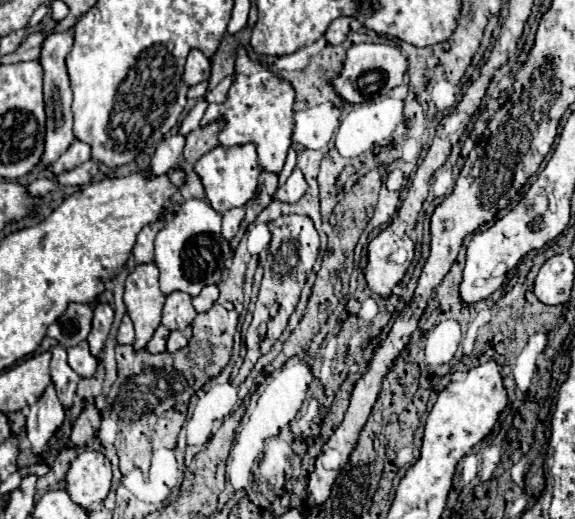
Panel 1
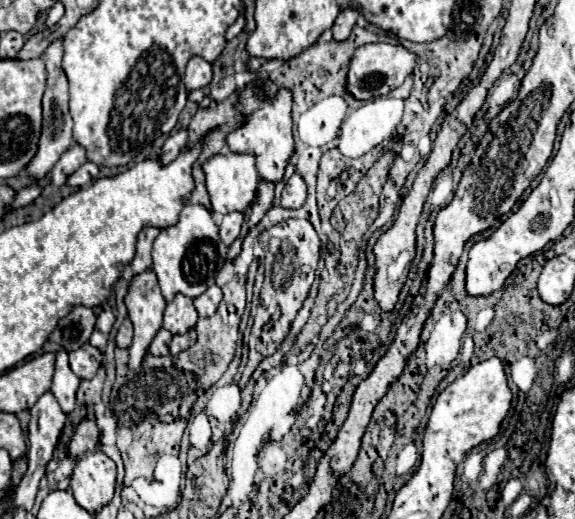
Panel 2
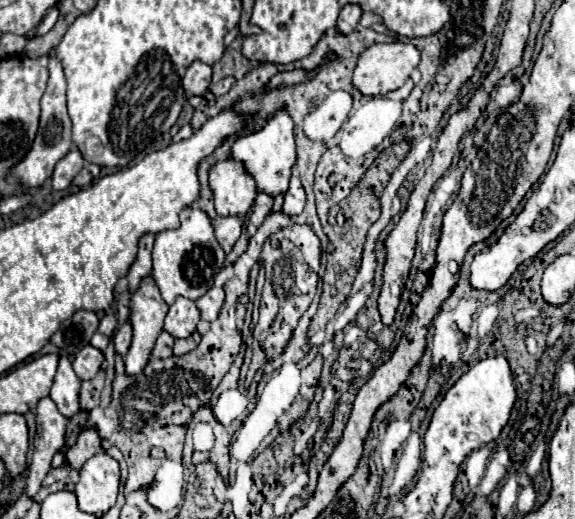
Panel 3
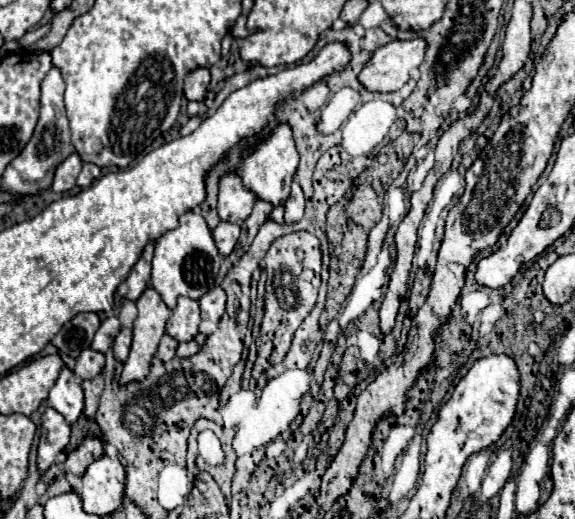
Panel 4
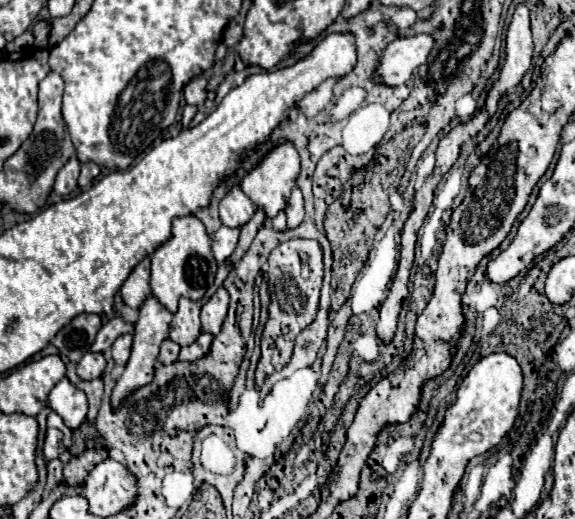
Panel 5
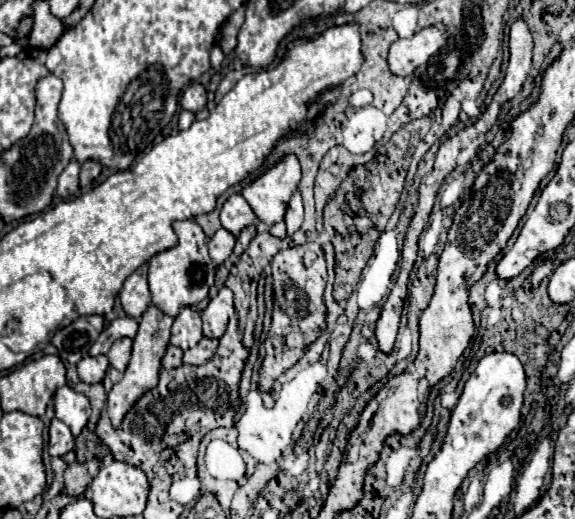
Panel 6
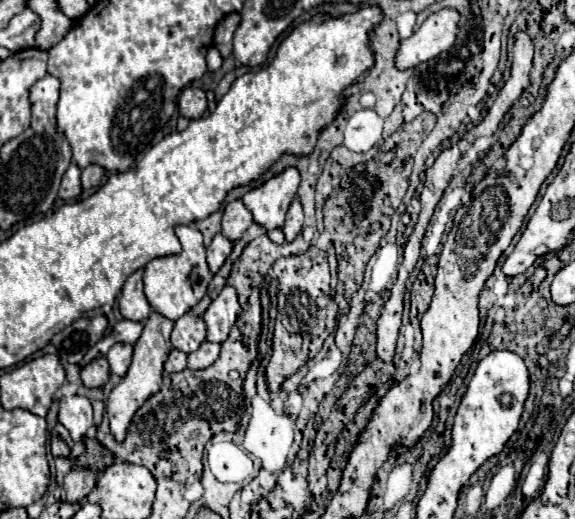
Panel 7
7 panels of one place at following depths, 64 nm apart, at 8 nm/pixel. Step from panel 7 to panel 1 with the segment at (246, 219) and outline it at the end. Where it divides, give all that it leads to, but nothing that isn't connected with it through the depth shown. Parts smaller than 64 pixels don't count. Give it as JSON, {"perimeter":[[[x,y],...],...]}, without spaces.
{"perimeter":[[[240,144],[240,148],[224,148],[216,146],[210,152],[206,152],[196,164],[194,172],[200,176],[206,200],[216,212],[226,212],[234,206],[244,206],[254,194],[258,186],[258,176],[262,172],[258,164],[258,154],[252,144]]]}

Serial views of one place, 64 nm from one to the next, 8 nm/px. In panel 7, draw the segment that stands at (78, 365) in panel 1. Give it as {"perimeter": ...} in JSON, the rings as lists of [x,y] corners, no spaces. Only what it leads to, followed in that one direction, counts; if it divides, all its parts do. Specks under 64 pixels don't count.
{"perimeter":[[[100,356],[100,358],[92,360],[92,362],[88,362],[86,366],[82,366],[80,374],[82,374],[84,386],[88,386],[88,388],[100,388],[100,386],[104,386],[104,382],[110,376],[108,360],[104,356]]]}

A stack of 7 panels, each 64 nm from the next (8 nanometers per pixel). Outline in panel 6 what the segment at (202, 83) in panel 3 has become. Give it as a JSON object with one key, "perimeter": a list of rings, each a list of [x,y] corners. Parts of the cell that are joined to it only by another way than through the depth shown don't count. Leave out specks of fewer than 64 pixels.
{"perimeter":[[[190,84],[188,88],[184,88],[180,106],[184,110],[192,110],[192,112],[202,110],[206,106],[206,90],[204,90],[204,86],[202,84]]]}

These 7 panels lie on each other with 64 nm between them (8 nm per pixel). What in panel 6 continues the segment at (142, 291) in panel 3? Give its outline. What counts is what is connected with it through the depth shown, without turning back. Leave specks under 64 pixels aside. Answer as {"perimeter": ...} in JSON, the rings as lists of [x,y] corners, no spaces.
{"perimeter":[[[150,304],[144,312],[144,316],[140,316],[140,326],[138,326],[138,334],[134,338],[134,348],[132,348],[132,358],[130,364],[124,372],[124,378],[112,386],[110,394],[108,394],[108,414],[114,426],[118,426],[124,418],[124,414],[128,412],[128,408],[146,392],[152,390],[158,384],[158,370],[160,370],[160,358],[164,356],[164,350],[168,346],[168,338],[170,338],[170,326],[172,326],[172,318],[164,316],[164,312],[160,312],[160,308],[156,308],[154,304]]]}

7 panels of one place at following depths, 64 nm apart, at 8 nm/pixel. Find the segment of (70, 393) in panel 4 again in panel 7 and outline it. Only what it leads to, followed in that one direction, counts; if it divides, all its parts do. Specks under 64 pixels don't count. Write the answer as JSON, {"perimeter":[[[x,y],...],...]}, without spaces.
{"perimeter":[[[62,396],[60,398],[60,410],[58,410],[58,422],[66,426],[72,440],[80,440],[86,430],[92,426],[92,406],[90,400],[84,396]]]}

